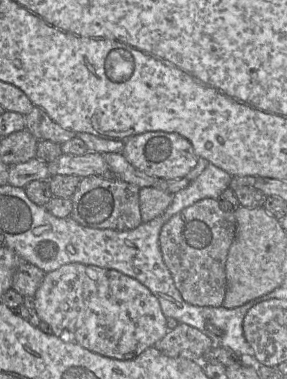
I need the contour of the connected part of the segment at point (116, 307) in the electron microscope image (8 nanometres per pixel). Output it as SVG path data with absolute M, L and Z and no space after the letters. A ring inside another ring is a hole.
M69 263L46 273L32 298L32 307L39 319L52 328L53 335L56 337L75 342L89 351L118 360L135 358L147 348L153 347L168 332L166 317L159 301L147 287L117 270L94 265Z

